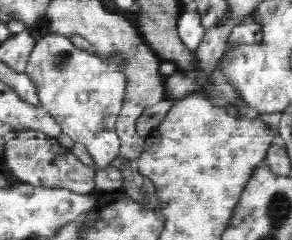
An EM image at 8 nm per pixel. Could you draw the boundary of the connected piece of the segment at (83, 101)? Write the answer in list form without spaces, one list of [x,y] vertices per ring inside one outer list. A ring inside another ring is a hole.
[[[48,33],[36,41],[30,53],[25,73],[38,90],[39,104],[54,117],[60,132],[64,132],[74,142],[84,144],[96,166],[99,168],[110,166],[110,163],[118,158],[121,147],[116,122],[122,110],[124,94],[127,90],[127,76],[122,73],[122,65],[119,64],[118,57],[98,57],[98,54],[92,50],[77,48],[63,34]]]

